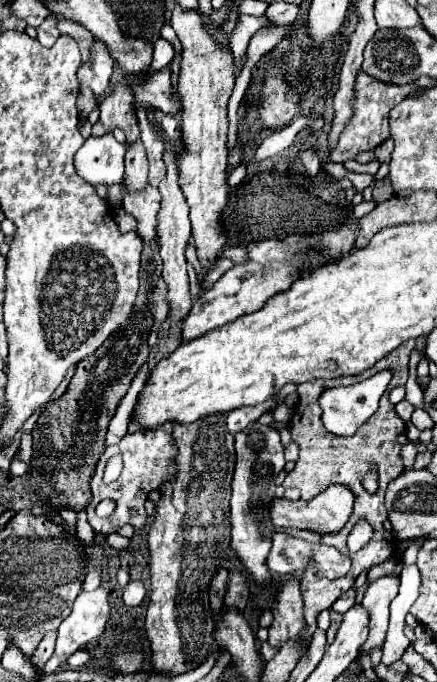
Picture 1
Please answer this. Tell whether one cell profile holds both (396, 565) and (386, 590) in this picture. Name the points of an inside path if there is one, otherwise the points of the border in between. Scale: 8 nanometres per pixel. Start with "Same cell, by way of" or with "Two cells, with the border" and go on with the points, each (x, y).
Two cells, with the border (367, 586), (370, 586), (374, 583), (374, 581), (377, 581), (382, 577), (393, 576), (399, 578)

